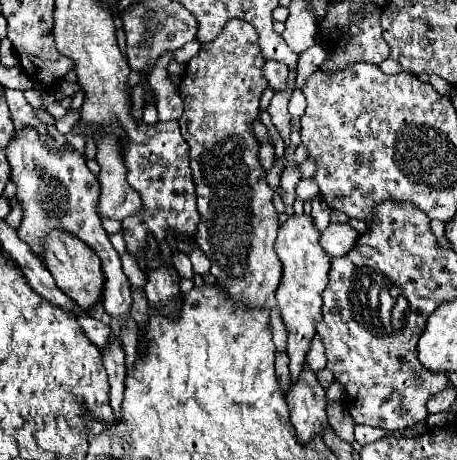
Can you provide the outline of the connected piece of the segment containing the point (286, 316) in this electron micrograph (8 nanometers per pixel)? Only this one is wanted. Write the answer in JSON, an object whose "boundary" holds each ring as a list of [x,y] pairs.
{"boundary":[[[293,215],[281,227],[275,241],[275,251],[283,263],[283,277],[277,289],[277,307],[281,311],[281,319],[287,331],[287,355],[289,355],[289,371],[291,381],[297,383],[303,365],[307,361],[307,353],[311,349],[311,341],[317,335],[317,323],[321,323],[321,293],[329,283],[329,255],[323,253],[319,245],[319,231],[313,227],[313,219],[309,215]]]}

